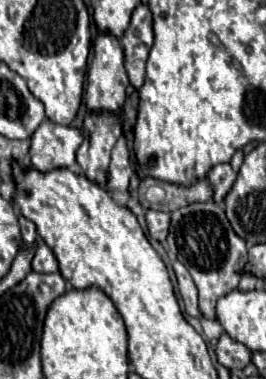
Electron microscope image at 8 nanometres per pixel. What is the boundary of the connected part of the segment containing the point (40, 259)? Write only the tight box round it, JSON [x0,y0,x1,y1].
[32,240,58,272]

